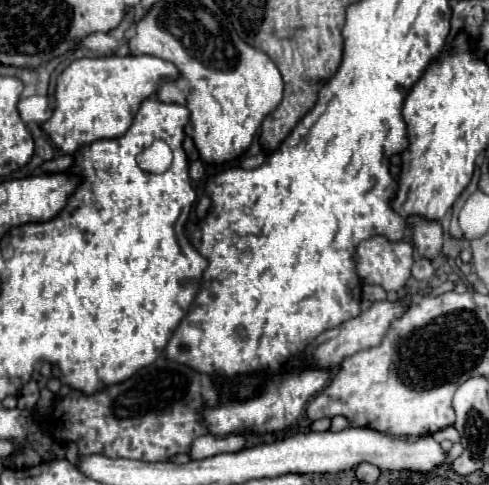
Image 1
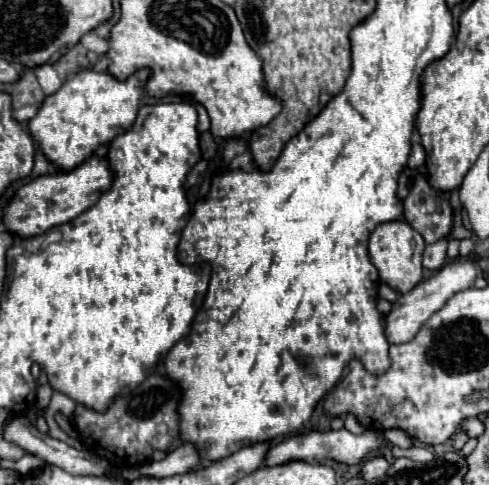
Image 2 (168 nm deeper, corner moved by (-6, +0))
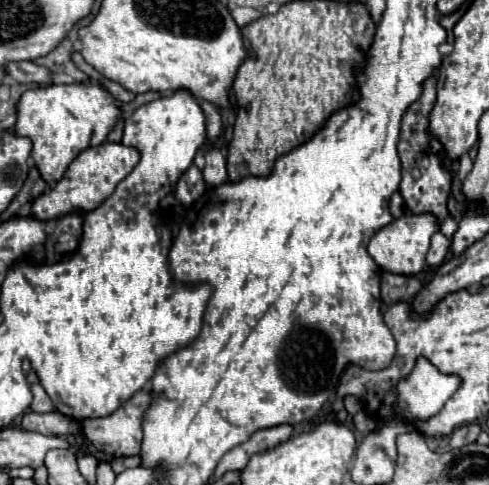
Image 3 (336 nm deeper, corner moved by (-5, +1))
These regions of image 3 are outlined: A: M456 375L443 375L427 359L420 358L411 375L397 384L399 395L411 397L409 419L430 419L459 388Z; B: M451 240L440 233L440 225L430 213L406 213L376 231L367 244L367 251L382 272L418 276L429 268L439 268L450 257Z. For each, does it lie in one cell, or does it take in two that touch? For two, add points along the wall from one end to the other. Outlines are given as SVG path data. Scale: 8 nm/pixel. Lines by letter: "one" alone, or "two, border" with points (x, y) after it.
A: one
B: two, border (439, 231), (429, 240), (429, 247), (425, 256), (427, 266)

